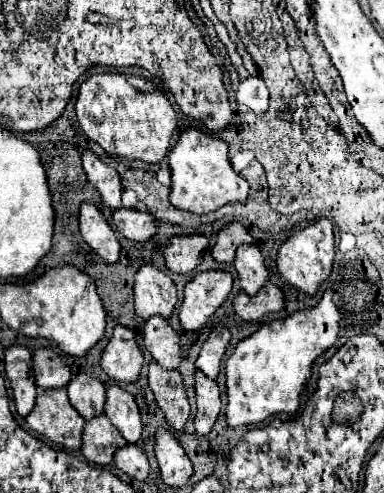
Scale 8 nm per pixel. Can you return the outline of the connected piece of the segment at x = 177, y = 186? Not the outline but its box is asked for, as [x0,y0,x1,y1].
[168,129,248,215]

